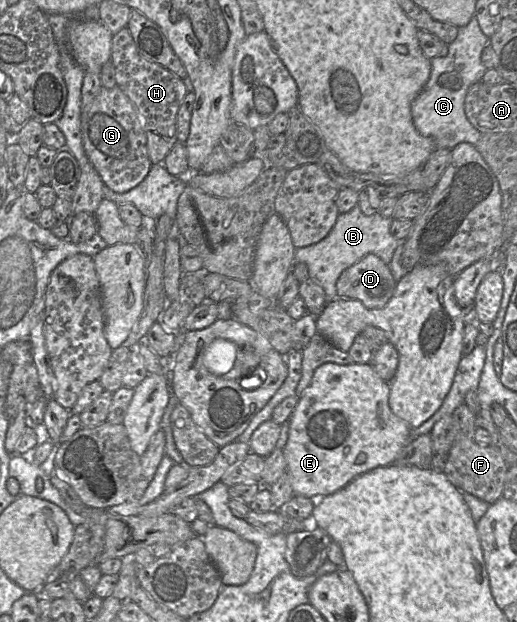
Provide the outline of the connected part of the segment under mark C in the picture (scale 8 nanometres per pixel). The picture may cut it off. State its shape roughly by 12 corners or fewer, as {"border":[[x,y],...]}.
{"border":[[473,16],[412,101],[417,131],[437,149],[481,136],[467,119],[469,87],[487,70],[489,39]]}

